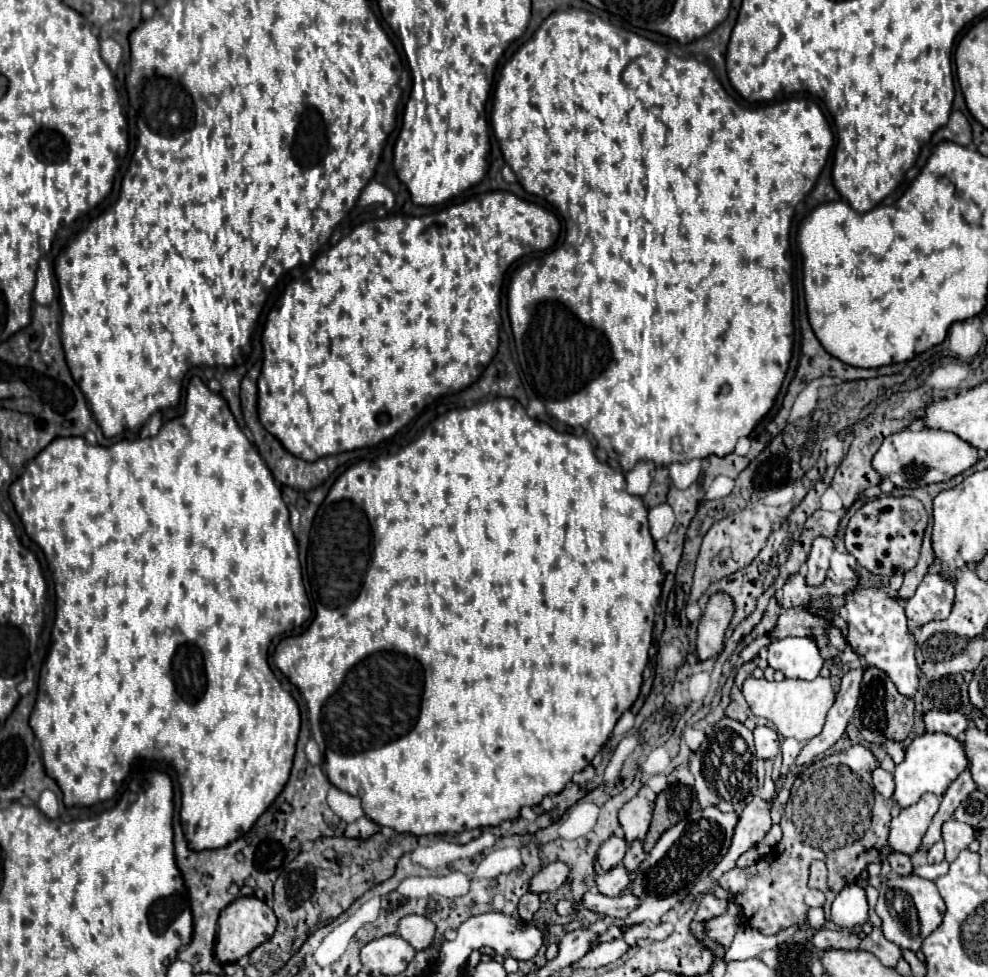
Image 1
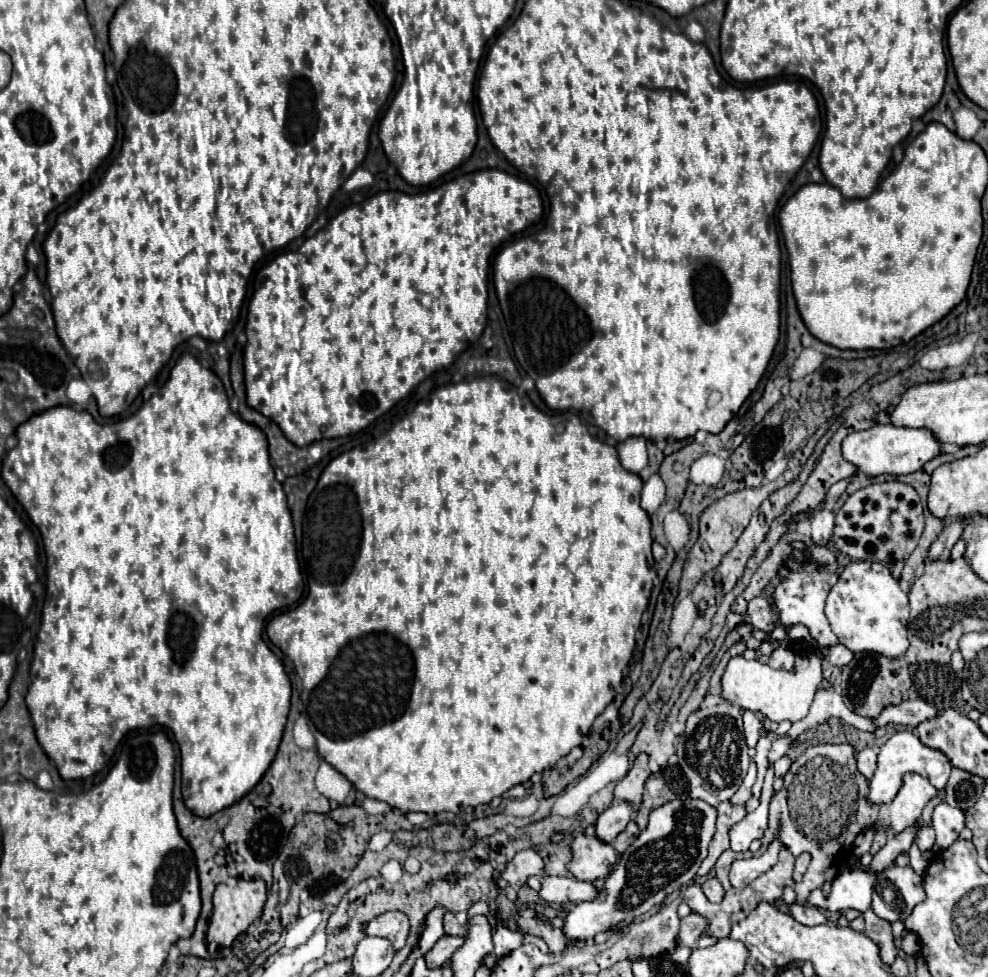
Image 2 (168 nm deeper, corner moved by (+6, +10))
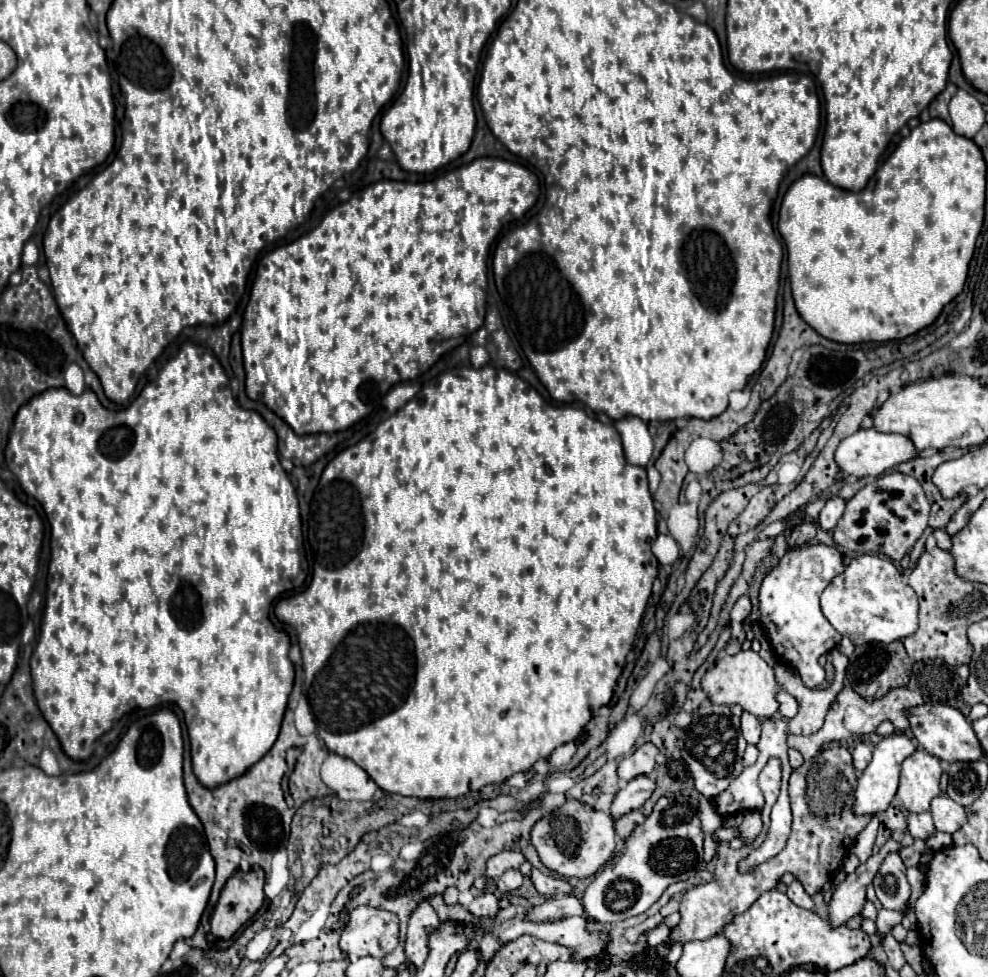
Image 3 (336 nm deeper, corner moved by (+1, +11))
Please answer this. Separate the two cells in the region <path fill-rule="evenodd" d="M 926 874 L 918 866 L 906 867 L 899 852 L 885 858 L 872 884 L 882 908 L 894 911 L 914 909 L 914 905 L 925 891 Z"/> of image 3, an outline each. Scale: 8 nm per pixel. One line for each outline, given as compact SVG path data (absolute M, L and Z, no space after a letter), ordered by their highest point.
M899 852L885 858L872 884L882 908L905 911L911 895L911 885L907 881L907 868Z
M918 866L907 868L907 881L909 881L909 885L911 885L911 895L907 900L907 909L913 910L914 905L919 897L925 891L924 883L926 883L926 874L923 873Z

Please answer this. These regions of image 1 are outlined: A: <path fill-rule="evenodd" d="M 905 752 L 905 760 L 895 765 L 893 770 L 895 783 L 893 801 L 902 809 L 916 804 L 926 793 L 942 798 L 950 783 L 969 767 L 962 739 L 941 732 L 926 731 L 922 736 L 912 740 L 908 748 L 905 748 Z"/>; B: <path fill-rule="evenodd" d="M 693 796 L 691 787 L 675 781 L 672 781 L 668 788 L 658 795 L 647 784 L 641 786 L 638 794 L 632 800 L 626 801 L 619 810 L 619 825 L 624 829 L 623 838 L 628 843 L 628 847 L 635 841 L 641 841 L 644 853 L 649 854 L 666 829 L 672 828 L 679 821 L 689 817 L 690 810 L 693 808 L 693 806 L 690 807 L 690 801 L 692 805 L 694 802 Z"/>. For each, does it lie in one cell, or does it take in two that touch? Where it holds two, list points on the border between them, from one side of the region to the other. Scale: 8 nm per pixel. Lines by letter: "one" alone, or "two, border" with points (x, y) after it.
A: one
B: two, border (657, 795), (654, 800), (649, 828), (645, 833), (645, 838), (641, 841)

